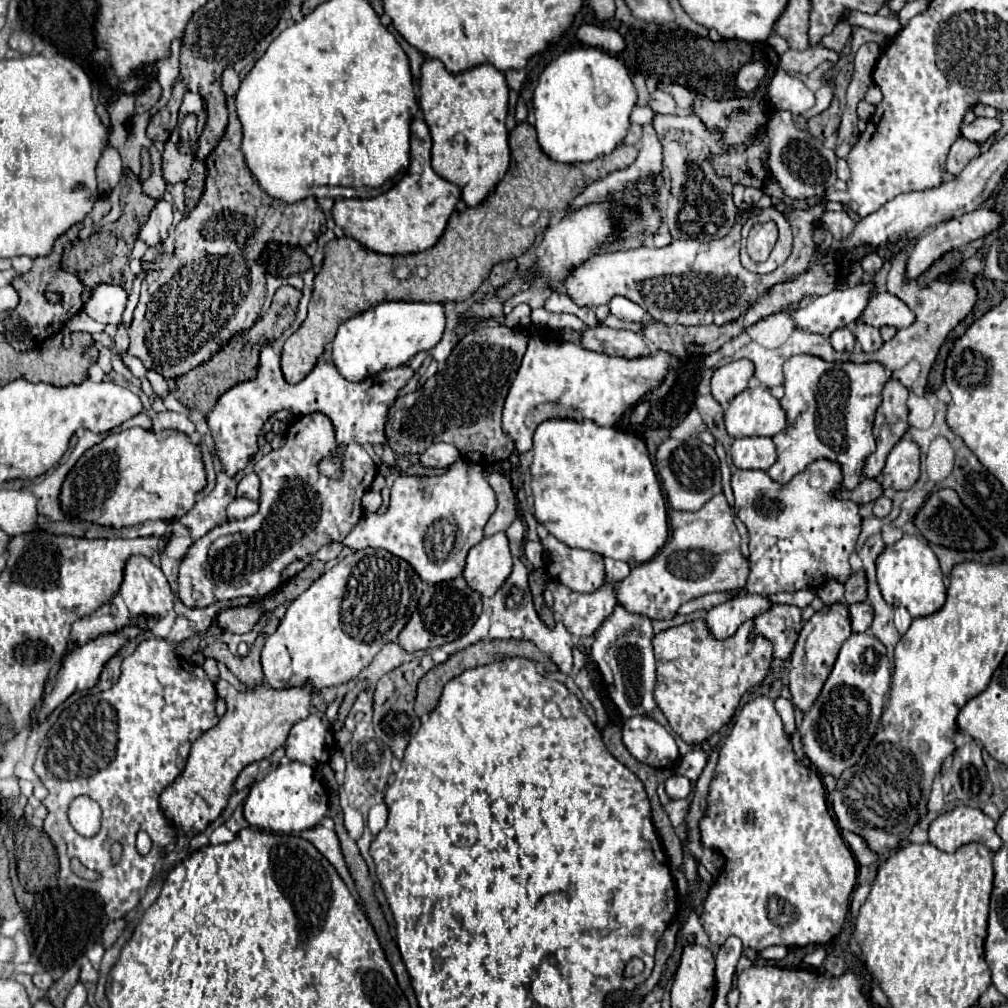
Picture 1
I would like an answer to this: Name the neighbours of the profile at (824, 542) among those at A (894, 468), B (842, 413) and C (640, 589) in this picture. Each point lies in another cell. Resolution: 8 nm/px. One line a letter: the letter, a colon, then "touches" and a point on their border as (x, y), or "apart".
A: apart
B: touches (805, 468)
C: touches (748, 573)

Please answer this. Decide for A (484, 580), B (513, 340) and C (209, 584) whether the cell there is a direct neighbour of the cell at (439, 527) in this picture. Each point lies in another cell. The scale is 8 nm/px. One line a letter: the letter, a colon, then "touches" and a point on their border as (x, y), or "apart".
A: touches (467, 554)
B: touches (472, 461)
C: touches (353, 527)

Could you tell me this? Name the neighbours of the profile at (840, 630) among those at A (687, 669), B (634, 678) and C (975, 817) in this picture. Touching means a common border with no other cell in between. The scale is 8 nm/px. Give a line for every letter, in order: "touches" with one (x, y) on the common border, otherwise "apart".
A: apart
B: apart
C: apart

